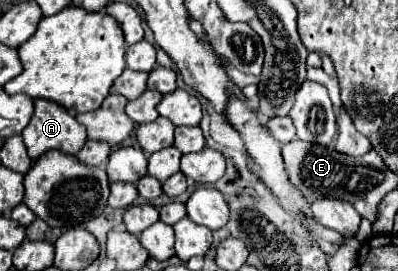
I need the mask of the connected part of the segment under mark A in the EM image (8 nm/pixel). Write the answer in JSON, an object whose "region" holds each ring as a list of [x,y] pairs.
{"region":[[[35,99],[35,113],[21,135],[31,159],[37,159],[49,149],[77,155],[87,141],[85,127],[63,107],[47,99]]]}

